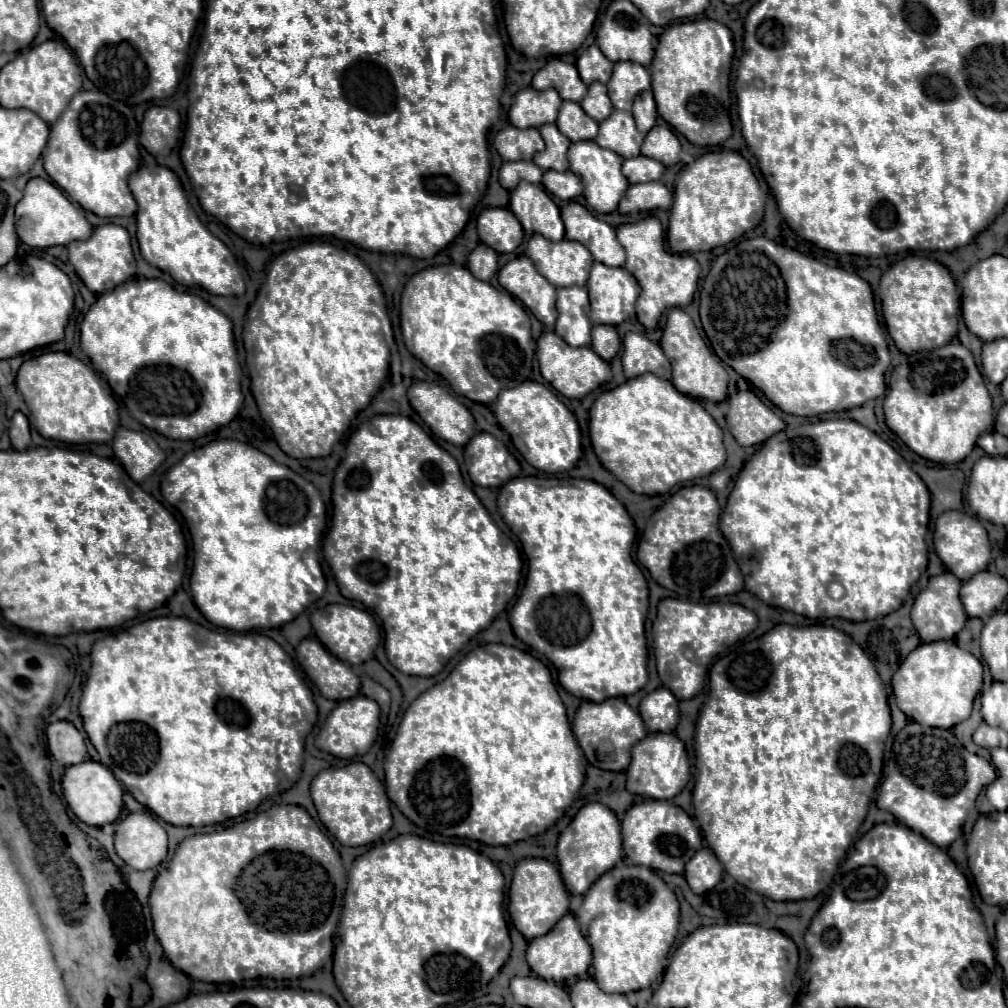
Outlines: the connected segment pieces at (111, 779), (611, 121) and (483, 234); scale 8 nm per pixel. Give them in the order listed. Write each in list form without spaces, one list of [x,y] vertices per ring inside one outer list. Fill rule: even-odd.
[[[92,759],[66,769],[66,773],[62,777],[62,791],[64,791],[64,797],[70,805],[70,809],[74,811],[74,815],[80,821],[84,821],[86,825],[102,827],[106,823],[114,823],[124,805],[122,803],[124,789],[120,785],[120,781],[112,775],[112,771],[108,771],[108,767],[104,767],[102,763],[92,761]]]
[[[612,111],[612,115],[600,123],[600,131],[594,141],[624,159],[630,159],[640,155],[644,135],[640,135],[634,117],[628,111]]]
[[[490,207],[478,215],[478,235],[480,241],[492,247],[498,253],[514,251],[524,237],[520,221],[512,215],[510,209]]]

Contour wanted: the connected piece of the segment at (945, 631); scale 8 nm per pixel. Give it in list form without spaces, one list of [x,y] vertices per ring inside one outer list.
[[[950,571],[932,577],[928,583],[928,589],[924,589],[912,607],[912,623],[920,635],[922,641],[930,643],[930,641],[938,641],[938,639],[954,639],[956,633],[964,627],[968,615],[958,599],[958,591],[960,591],[960,579],[956,579],[956,575],[952,575]]]

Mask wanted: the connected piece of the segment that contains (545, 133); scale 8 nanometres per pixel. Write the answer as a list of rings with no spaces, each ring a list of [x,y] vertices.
[[[546,123],[544,127],[540,127],[540,135],[546,143],[546,149],[542,153],[534,155],[534,163],[538,167],[546,169],[554,169],[554,171],[568,171],[568,147],[570,147],[570,139],[566,135],[562,135],[558,131],[558,127],[554,123]]]

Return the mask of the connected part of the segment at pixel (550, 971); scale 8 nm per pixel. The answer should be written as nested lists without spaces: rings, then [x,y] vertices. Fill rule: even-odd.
[[[572,913],[564,915],[556,927],[552,927],[552,931],[548,931],[548,935],[536,937],[528,943],[528,951],[526,951],[526,961],[530,965],[530,969],[542,977],[542,979],[550,979],[556,983],[562,983],[570,977],[578,977],[584,975],[592,963],[592,949],[586,943],[576,919]]]

